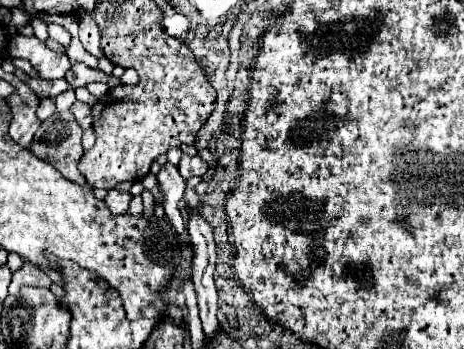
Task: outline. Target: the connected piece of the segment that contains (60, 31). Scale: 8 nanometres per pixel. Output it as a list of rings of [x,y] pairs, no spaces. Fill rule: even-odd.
[[[49,24],[49,36],[53,40],[57,40],[59,44],[63,44],[63,46],[69,46],[69,42],[71,42],[69,32],[63,26],[59,26],[59,24]]]

